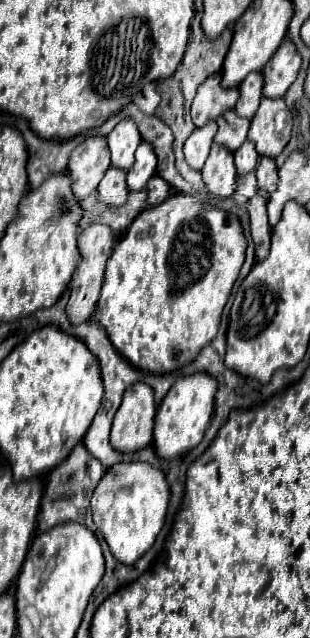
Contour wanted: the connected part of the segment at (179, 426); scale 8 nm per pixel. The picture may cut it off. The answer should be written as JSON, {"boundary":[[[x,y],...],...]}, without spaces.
{"boundary":[[[199,372],[199,374],[191,374],[175,380],[175,384],[169,388],[155,416],[153,448],[159,458],[169,460],[169,458],[187,454],[191,448],[199,444],[199,440],[203,440],[205,428],[213,416],[215,394],[217,394],[217,380],[209,374]]]}

